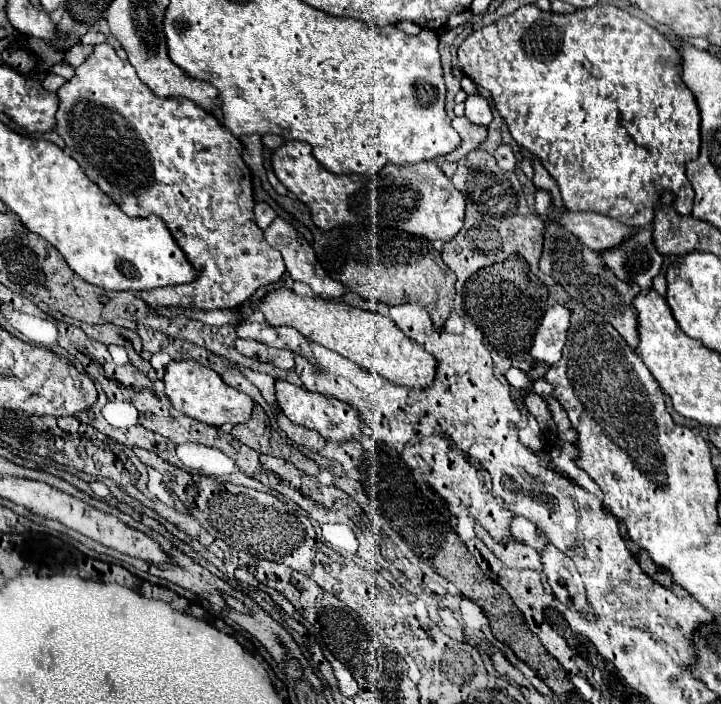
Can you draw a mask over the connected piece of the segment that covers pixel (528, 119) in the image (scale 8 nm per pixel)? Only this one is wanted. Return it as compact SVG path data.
M534 4L522 6L510 16L500 18L494 24L484 26L478 32L472 32L464 42L458 46L458 62L462 72L480 88L488 90L492 94L492 100L496 104L496 110L508 124L508 130L512 138L518 142L518 146L532 152L542 166L550 172L550 176L556 180L564 206L574 212L598 212L604 216L610 216L622 224L644 228L652 224L654 218L654 206L660 202L660 192L670 190L676 194L676 202L672 204L678 214L690 214L692 202L694 202L694 190L686 178L686 162L698 158L700 150L700 112L694 102L694 94L684 86L680 78L680 68L676 66L676 50L670 46L668 38L658 32L656 28L648 26L640 18L634 18L626 14L624 10L610 6L610 4L596 4L594 8L576 10L572 14L554 14L554 12L542 12Z

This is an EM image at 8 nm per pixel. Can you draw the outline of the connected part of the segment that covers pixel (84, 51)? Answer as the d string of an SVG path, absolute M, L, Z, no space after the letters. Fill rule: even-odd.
M76 44L72 46L68 52L66 52L66 60L72 64L72 66L80 66L88 54L92 52L92 46L84 46L84 44Z

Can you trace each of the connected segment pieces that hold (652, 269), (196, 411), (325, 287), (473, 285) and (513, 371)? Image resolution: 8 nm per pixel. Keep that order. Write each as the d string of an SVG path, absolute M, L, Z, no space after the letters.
M636 230L622 246L600 254L606 266L624 282L636 282L642 290L652 288L652 278L662 270L662 256L652 244L650 230Z
M180 360L180 362L170 362L166 366L166 376L164 376L164 394L168 396L170 404L180 410L182 414L210 424L210 426L222 426L222 424L242 424L248 422L252 414L252 398L232 386L228 386L212 368L206 368L198 364L196 360Z
M276 218L276 220L264 230L264 238L266 238L266 242L268 242L272 248L280 250L280 254L282 254L282 258L284 258L284 264L286 264L286 270L288 270L288 274L292 276L292 280L304 282L306 286L310 286L316 296L320 296L320 298L324 298L324 300L336 300L336 298L340 298L340 296L350 294L344 284L340 284L338 280L331 278L324 272L324 268L318 264L318 260L316 260L316 256L314 256L312 246L310 246L310 244L306 242L306 238L304 238L300 232L296 232L286 220Z
M508 256L502 264L492 264L492 268L480 268L476 276L468 276L468 284L456 292L454 310L460 316L468 316L476 328L484 334L486 342L510 360L524 360L532 348L536 328L546 312L548 286L530 272L528 262L520 256Z
M510 368L510 370L504 374L504 378L506 378L506 382L508 382L510 386L514 386L514 388L532 388L532 382L528 380L526 372L522 372L522 370L518 370L518 368Z

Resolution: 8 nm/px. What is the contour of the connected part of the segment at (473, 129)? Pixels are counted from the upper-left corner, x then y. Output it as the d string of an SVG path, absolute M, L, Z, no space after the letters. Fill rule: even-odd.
M466 116L454 118L454 130L460 134L462 142L460 142L460 146L454 152L450 152L448 156L444 156L446 160L452 160L452 162L462 160L468 152L476 150L486 140L486 136L488 136L488 128L472 124Z

